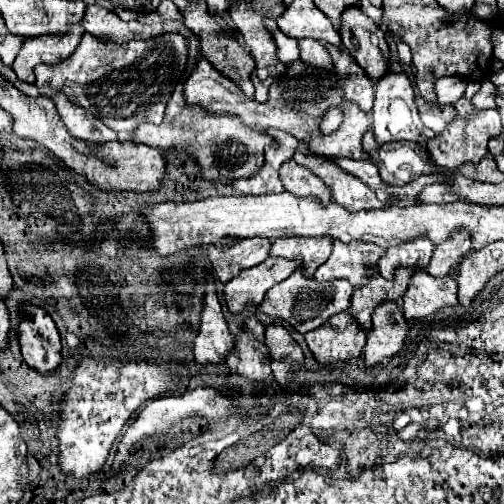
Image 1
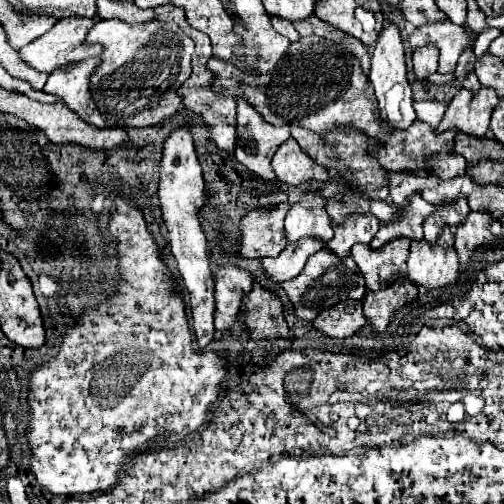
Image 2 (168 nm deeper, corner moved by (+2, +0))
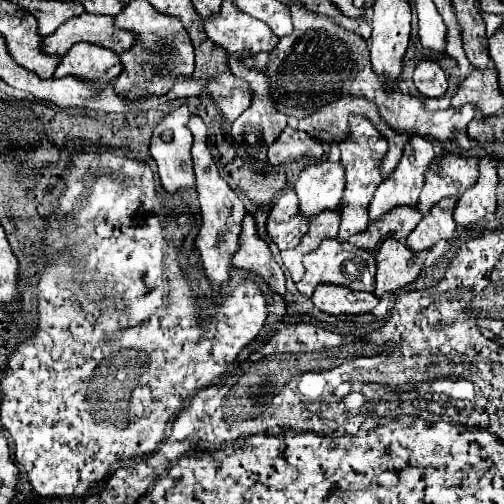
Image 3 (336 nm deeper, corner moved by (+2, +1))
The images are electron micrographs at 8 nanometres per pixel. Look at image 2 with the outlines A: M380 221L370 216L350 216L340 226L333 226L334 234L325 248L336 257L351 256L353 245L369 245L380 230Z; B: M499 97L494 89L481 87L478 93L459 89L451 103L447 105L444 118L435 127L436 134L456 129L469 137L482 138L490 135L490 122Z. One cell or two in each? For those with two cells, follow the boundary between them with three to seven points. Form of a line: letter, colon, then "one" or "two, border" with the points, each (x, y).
A: one
B: one

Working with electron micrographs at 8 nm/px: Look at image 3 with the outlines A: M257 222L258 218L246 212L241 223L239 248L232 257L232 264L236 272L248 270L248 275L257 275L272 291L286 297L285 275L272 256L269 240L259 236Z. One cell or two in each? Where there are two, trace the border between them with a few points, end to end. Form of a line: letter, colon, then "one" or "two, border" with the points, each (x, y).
A: one

